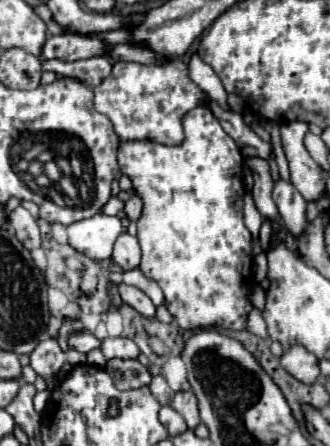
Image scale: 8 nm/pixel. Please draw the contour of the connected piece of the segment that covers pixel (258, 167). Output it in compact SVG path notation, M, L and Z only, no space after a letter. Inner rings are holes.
M246 158L244 162L254 172L254 188L252 188L254 204L258 208L258 212L262 214L262 218L272 222L272 230L276 232L280 228L280 224L278 224L280 214L272 200L272 176L270 176L268 162L262 158Z

